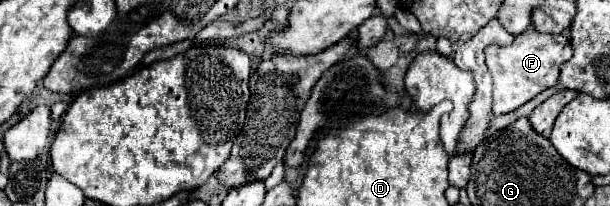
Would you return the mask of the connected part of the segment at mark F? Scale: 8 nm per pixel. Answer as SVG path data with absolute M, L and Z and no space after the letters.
M527 29L515 37L507 47L489 45L485 49L485 63L493 75L493 115L515 111L541 91L553 87L559 77L559 67L573 55L571 43L565 35L547 35Z

